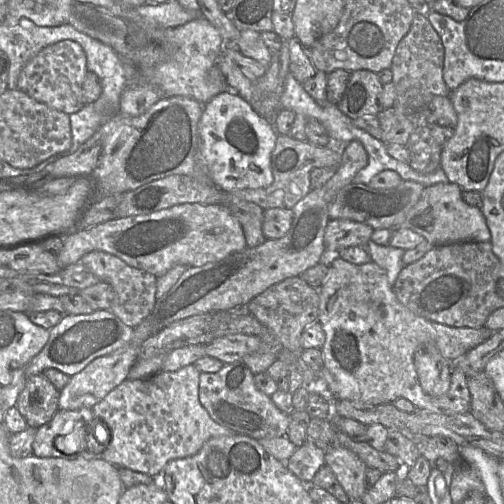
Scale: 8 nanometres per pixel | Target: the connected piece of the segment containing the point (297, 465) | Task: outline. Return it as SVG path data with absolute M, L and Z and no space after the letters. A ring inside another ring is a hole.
M310 441L297 447L286 462L287 468L307 485L311 484L317 471L325 464L325 451Z

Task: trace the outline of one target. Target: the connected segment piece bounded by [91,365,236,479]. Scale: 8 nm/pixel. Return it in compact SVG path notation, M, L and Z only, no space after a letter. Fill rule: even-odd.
M187 365L177 371L160 371L146 379L126 379L109 392L91 408L95 417L103 421L102 423L107 426L106 429L108 428L105 439L101 437L101 446L105 448L98 453L98 458L118 468L127 468L159 479L169 461L195 455L211 438L236 434L233 430L215 422L201 405L199 401L200 373L194 365Z

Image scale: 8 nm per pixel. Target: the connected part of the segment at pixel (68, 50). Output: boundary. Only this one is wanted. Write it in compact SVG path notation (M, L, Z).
M62 40L42 49L23 67L17 88L31 98L70 115L85 106L82 86L87 72L87 57L81 45L73 40Z

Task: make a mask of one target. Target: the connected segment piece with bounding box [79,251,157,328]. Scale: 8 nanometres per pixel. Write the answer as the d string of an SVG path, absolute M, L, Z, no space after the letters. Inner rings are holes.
M103 251L87 253L79 263L87 267L100 282L112 286L114 298L109 311L116 315L125 325L135 328L149 315L156 302L156 276L144 270L133 268L116 256Z

